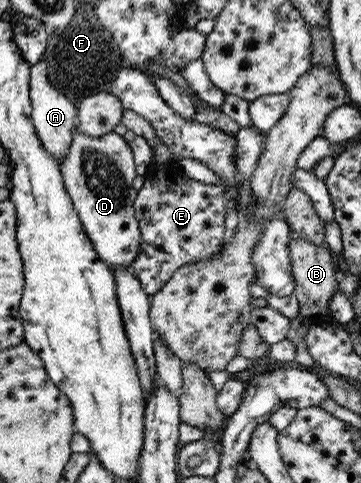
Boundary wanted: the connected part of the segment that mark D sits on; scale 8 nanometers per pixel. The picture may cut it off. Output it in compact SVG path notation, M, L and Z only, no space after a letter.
M76 128L73 142L59 166L67 192L103 262L112 269L126 268L131 271L131 265L139 253L142 235L134 206L136 189L132 187L138 174L128 142L115 132L93 138Z

